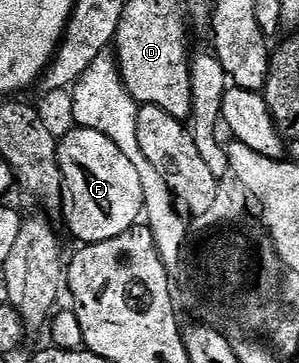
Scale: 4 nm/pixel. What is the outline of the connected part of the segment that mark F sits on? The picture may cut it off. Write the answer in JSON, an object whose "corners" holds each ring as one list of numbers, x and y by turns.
{"corners":[[76,126,59,140,57,160,67,199,69,195,69,231,78,244,111,241,111,237,138,226,145,209,138,170,114,141,95,129]]}

